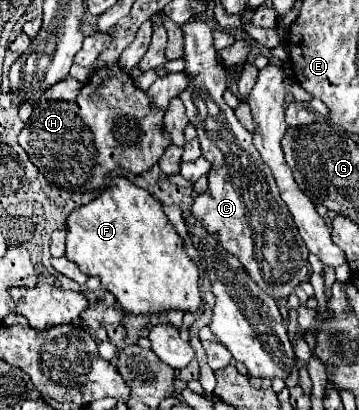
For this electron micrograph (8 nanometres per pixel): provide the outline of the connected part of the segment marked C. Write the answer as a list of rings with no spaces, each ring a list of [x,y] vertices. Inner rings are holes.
[[[193,16],[181,26],[181,30],[185,40],[183,72],[187,74],[189,84],[179,98],[187,110],[189,122],[199,134],[205,160],[213,164],[211,172],[207,174],[209,190],[195,198],[193,214],[211,234],[217,236],[225,250],[241,260],[249,276],[269,296],[275,300],[287,298],[309,274],[307,246],[303,246],[303,252],[299,252],[297,242],[303,244],[303,240],[299,238],[289,208],[277,204],[281,196],[269,166],[255,150],[253,136],[241,126],[233,110],[223,102],[223,92],[229,86],[229,78],[217,58],[209,22],[201,16]]]

